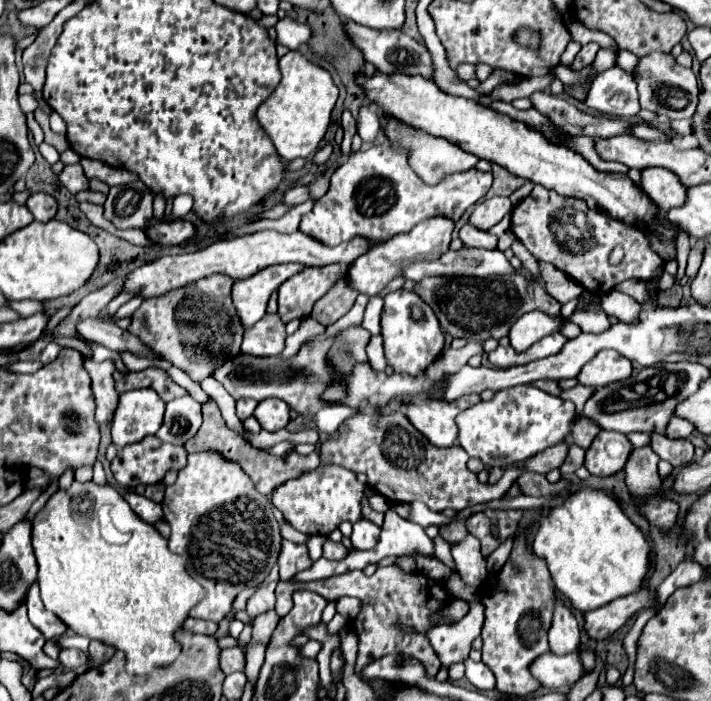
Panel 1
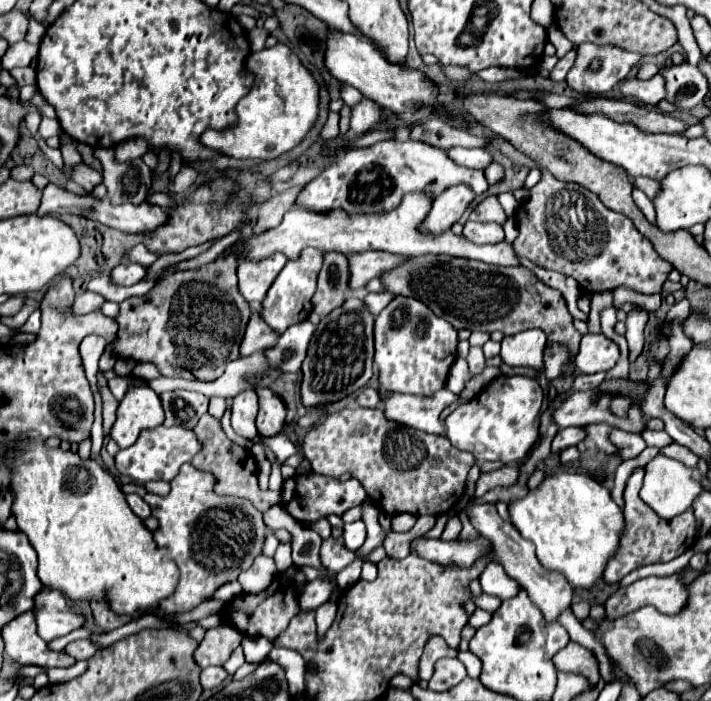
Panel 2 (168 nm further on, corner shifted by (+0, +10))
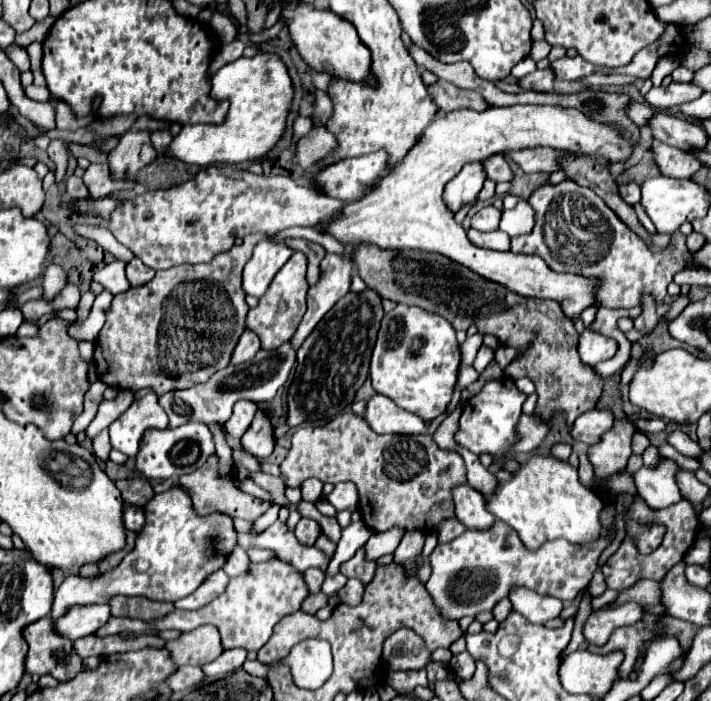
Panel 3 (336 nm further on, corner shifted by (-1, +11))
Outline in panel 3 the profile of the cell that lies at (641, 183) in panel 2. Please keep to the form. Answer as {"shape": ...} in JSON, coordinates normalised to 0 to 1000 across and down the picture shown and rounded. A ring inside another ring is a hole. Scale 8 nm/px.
{"shape":[[[885,260],[885,262],[873,262],[871,265],[871,280],[882,288],[882,291],[896,291],[899,288],[899,280],[902,280],[902,271],[899,271],[899,262],[893,260]]]}

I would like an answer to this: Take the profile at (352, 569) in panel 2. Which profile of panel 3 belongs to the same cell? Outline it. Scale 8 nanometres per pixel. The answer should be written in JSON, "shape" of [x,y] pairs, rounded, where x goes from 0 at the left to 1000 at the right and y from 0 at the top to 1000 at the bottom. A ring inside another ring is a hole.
{"shape":[[[478,816],[471,822],[459,822],[453,836],[451,845],[459,847],[460,850],[474,845],[488,832],[488,823],[485,823]]]}

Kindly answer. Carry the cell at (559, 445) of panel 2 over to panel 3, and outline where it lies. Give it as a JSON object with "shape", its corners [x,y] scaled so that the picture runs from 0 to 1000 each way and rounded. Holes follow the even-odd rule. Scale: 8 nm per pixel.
{"shape":[[[834,582],[809,599],[803,622],[823,633],[840,633],[845,622],[862,611],[862,588],[854,582]]]}

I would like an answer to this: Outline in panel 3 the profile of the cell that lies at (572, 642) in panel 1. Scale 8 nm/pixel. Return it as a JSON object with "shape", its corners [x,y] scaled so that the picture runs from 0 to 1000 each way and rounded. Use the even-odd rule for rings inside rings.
{"shape":[[[646,690],[637,696],[637,719],[646,745],[651,745],[660,756],[682,756],[696,742],[696,736],[682,730],[682,708],[660,696],[660,690]]]}

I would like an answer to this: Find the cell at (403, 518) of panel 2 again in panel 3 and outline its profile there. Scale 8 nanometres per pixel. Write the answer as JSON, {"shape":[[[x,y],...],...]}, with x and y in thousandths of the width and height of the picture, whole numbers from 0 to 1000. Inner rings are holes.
{"shape":[[[550,753],[547,759],[527,759],[511,779],[513,799],[530,802],[536,793],[553,790],[553,785],[561,779],[561,770],[564,770],[564,759],[558,759],[558,753]]]}

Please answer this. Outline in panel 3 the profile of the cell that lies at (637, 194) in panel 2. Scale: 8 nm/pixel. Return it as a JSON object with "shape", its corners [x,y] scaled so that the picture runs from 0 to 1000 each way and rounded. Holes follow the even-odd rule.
{"shape":[[[897,288],[892,292],[892,298],[896,307],[897,314],[906,322],[906,325],[916,334],[921,334],[924,331],[920,320],[916,317],[914,311],[910,308],[906,297]]]}

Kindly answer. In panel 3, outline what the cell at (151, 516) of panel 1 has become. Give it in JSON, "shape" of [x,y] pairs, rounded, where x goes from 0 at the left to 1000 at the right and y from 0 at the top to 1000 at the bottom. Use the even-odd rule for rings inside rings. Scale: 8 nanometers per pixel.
{"shape":[[[181,722],[173,733],[173,745],[176,745],[176,753],[184,756],[184,759],[195,759],[204,748],[204,736],[201,736],[201,728],[198,725],[190,725],[190,722]]]}

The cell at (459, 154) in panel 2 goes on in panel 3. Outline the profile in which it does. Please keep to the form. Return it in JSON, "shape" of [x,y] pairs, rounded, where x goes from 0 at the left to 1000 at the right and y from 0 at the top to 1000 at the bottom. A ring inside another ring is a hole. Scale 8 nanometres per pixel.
{"shape":[[[705,220],[691,223],[679,234],[682,234],[682,245],[685,245],[688,257],[693,257],[693,260],[719,260],[722,257],[722,245],[719,245],[710,223],[705,223]]]}

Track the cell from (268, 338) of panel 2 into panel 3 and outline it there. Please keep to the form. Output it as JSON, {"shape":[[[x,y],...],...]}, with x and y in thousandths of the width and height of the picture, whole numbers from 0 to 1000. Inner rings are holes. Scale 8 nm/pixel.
{"shape":[[[342,474],[342,479],[336,482],[328,505],[325,505],[325,519],[342,519],[347,514],[356,514],[359,505],[364,502],[364,485],[361,479],[356,479],[356,474]]]}

